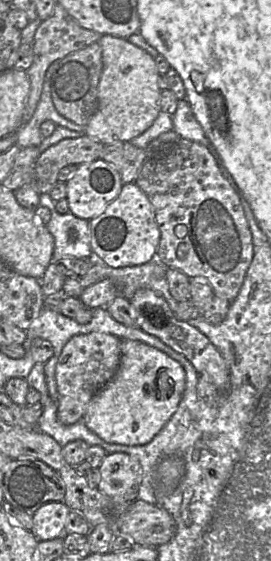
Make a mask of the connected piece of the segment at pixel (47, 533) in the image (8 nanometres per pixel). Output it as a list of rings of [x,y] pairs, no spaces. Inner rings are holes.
[[[51,501],[32,514],[32,533],[38,541],[52,540],[64,534],[70,509],[64,502]]]

